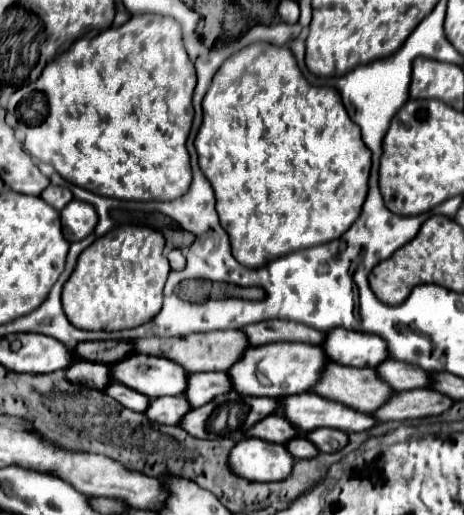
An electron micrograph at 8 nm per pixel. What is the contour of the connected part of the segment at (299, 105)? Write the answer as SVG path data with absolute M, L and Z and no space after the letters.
M253 43L231 55L215 73L203 99L203 125L195 139L199 167L217 197L221 227L231 239L233 257L251 269L291 251L339 239L359 217L367 197L371 151L349 119L335 89L309 85L287 47Z

